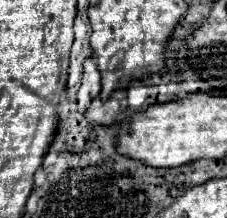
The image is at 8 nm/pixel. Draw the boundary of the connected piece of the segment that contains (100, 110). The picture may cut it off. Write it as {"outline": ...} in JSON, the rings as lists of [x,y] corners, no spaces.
{"outline":[[[117,90],[113,92],[113,96],[107,102],[101,102],[101,98],[95,98],[89,106],[89,110],[85,112],[87,122],[91,124],[99,124],[105,128],[115,126],[117,118],[127,110],[127,92],[125,90]]]}

